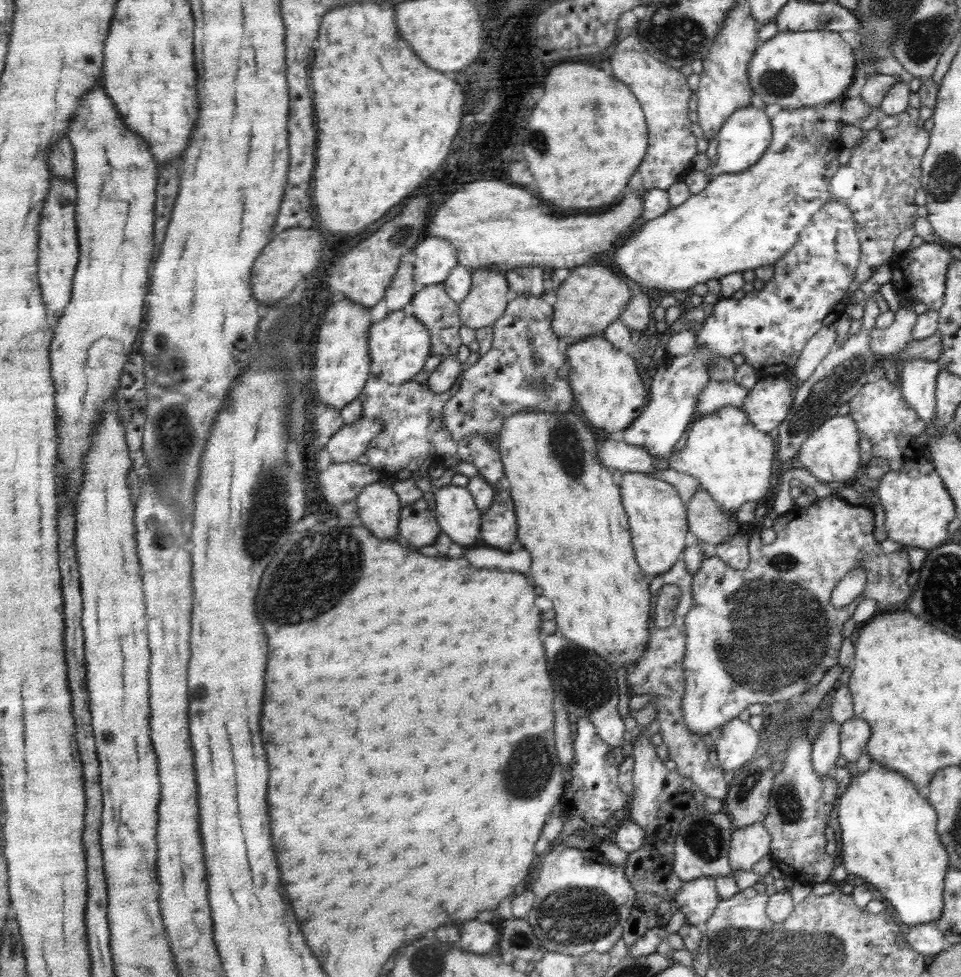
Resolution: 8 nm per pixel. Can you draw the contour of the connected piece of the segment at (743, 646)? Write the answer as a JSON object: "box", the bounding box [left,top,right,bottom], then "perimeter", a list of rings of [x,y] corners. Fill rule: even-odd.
{"box":[685,495,914,737],"perimeter":[[[827,495],[820,497],[808,507],[794,506],[790,511],[783,515],[778,515],[771,527],[776,531],[775,541],[771,544],[762,544],[760,536],[756,534],[756,542],[750,544],[750,562],[748,568],[736,570],[723,561],[718,555],[705,552],[706,558],[702,560],[700,568],[696,570],[694,576],[694,597],[696,597],[696,606],[687,616],[685,623],[687,626],[688,653],[687,653],[687,694],[685,695],[685,716],[688,726],[692,728],[694,734],[703,737],[705,734],[715,735],[721,727],[739,716],[744,710],[747,710],[750,704],[763,704],[768,706],[774,702],[789,703],[804,695],[812,686],[815,686],[829,672],[830,668],[838,663],[839,651],[844,641],[842,630],[847,620],[851,618],[858,608],[858,604],[866,598],[874,600],[877,607],[884,612],[898,611],[898,606],[904,604],[914,591],[914,587],[908,585],[908,576],[912,571],[910,566],[910,551],[906,548],[896,549],[892,553],[885,554],[880,548],[880,542],[874,537],[874,513],[873,509],[860,505],[853,505],[848,501],[836,495]],[[862,568],[867,574],[866,586],[864,590],[854,599],[854,602],[843,607],[834,607],[830,602],[834,586],[844,578],[844,575],[850,570]]]}

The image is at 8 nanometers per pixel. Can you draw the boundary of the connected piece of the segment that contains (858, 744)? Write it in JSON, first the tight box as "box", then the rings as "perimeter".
{"box":[840,717,871,762],"perimeter":[[[852,717],[840,725],[840,755],[846,762],[857,762],[865,754],[871,728],[868,722]]]}

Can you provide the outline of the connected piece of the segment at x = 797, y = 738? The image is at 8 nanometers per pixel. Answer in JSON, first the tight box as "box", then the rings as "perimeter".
{"box":[763,726,839,886],"perimeter":[[[795,726],[790,735],[783,769],[774,776],[774,786],[768,798],[768,814],[763,821],[772,835],[769,856],[775,866],[793,882],[813,886],[818,882],[832,881],[834,856],[826,853],[824,830],[839,793],[833,774],[816,774],[811,762],[811,742],[803,730],[797,728]]]}

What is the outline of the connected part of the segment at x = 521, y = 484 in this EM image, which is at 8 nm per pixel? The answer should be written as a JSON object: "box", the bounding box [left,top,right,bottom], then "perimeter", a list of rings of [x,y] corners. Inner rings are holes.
{"box":[499,413,654,673],"perimeter":[[[519,413],[516,416],[510,416],[504,422],[504,430],[500,436],[499,448],[502,453],[502,459],[506,463],[506,476],[510,481],[513,498],[516,503],[516,510],[519,513],[520,540],[524,546],[534,554],[534,580],[538,582],[540,588],[544,588],[544,596],[554,600],[554,608],[558,612],[558,626],[566,638],[572,638],[572,642],[580,644],[588,650],[594,650],[602,658],[614,664],[616,669],[624,668],[628,673],[628,668],[639,664],[649,652],[652,641],[652,632],[650,632],[650,618],[652,618],[652,600],[654,594],[650,590],[652,586],[651,576],[643,569],[638,555],[636,555],[634,537],[631,531],[631,521],[627,511],[627,506],[622,502],[622,487],[614,482],[614,473],[608,466],[604,466],[598,438],[590,432],[584,420],[580,420],[576,414],[551,414],[551,413]]]}

